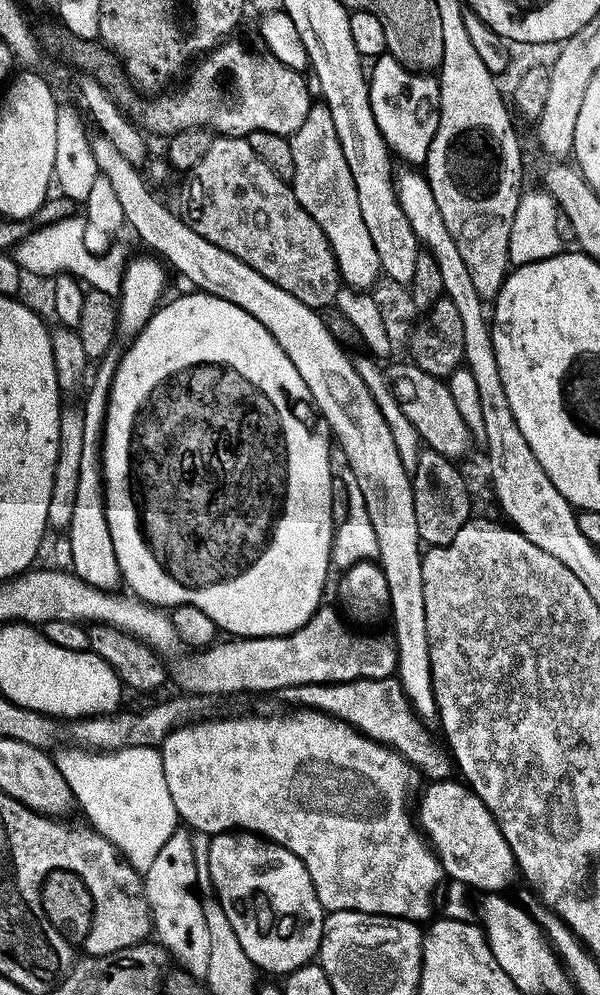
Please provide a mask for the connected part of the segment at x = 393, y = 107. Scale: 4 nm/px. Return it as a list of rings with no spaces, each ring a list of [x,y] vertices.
[[[385,54],[370,68],[370,98],[374,116],[397,157],[423,165],[440,125],[440,82],[435,75],[413,70]]]

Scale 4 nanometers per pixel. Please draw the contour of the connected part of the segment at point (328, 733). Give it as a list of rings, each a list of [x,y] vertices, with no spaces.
[[[305,707],[296,711],[300,712],[286,712],[282,716],[220,716],[217,720],[202,718],[197,722],[182,724],[173,730],[163,744],[159,745],[159,750],[162,766],[166,770],[166,782],[170,786],[170,796],[174,798],[177,817],[183,823],[185,820],[184,824],[197,833],[215,834],[243,830],[254,832],[257,836],[270,837],[275,844],[283,844],[285,848],[298,854],[298,858],[302,858],[310,874],[310,882],[314,882],[318,902],[323,906],[325,913],[354,910],[369,912],[375,916],[400,916],[403,920],[427,921],[433,915],[432,895],[435,894],[436,887],[441,887],[440,878],[442,879],[445,873],[421,829],[414,823],[413,817],[412,820],[408,817],[408,790],[416,778],[415,765],[396,750],[353,728],[346,720],[337,720],[326,712],[317,712]]]

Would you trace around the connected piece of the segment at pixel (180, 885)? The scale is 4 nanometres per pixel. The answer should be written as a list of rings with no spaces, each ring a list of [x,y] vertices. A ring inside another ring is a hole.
[[[176,829],[170,838],[166,838],[166,844],[151,863],[150,869],[142,873],[142,879],[152,911],[155,939],[179,967],[194,977],[204,978],[210,970],[210,926],[206,922],[206,914],[202,914],[201,895],[196,891],[192,837],[187,829]]]

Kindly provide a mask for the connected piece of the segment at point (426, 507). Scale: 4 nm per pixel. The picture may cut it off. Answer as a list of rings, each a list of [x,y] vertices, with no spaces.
[[[424,446],[417,454],[417,470],[411,475],[414,490],[414,518],[418,518],[418,534],[428,546],[454,542],[454,534],[473,515],[472,500],[468,497],[468,484],[449,457]]]

